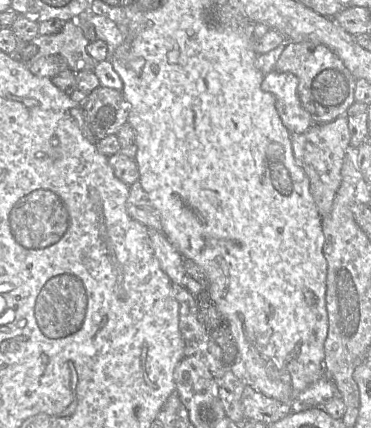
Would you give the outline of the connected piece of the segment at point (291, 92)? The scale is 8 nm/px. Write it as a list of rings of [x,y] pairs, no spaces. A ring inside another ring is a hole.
[[[271,71],[261,83],[265,92],[275,97],[275,107],[283,125],[291,134],[301,134],[315,125],[311,115],[302,107],[298,93],[299,80],[289,72]]]

